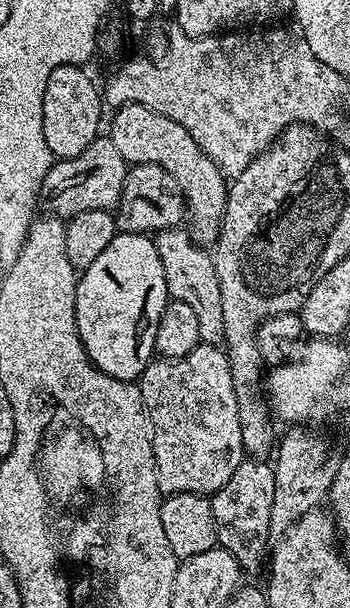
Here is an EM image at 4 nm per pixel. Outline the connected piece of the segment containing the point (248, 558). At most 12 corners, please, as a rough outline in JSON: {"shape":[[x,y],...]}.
{"shape":[[247,457],[210,498],[239,571],[267,561],[273,465]]}

